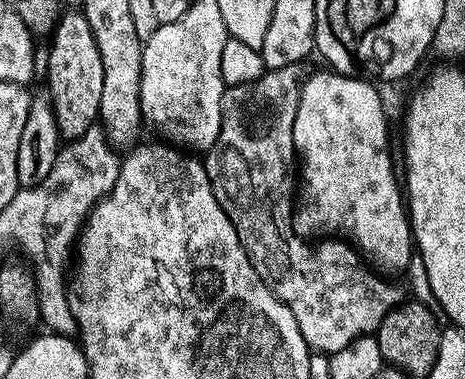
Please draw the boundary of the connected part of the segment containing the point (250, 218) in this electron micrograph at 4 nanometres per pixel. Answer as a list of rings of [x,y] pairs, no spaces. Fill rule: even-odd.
[[[298,65],[294,66],[286,66],[285,68],[277,68],[276,70],[268,70],[267,73],[262,74],[257,80],[253,80],[249,84],[237,84],[236,86],[228,86],[224,89],[223,92],[223,111],[221,112],[221,132],[217,136],[217,140],[213,143],[210,150],[206,151],[205,154],[205,165],[207,167],[207,175],[209,176],[209,180],[211,181],[211,187],[213,188],[213,192],[217,196],[217,200],[221,204],[221,208],[225,212],[225,216],[229,216],[229,220],[233,224],[233,228],[237,232],[237,236],[241,240],[241,244],[245,248],[245,252],[249,256],[249,260],[253,264],[253,268],[257,272],[257,276],[261,276],[261,280],[264,282],[265,285],[268,286],[272,290],[274,294],[278,296],[283,303],[289,308],[289,312],[293,312],[293,316],[297,320],[297,328],[301,328],[301,336],[305,336],[305,340],[307,341],[308,347],[312,351],[326,354],[328,356],[336,354],[338,350],[341,348],[345,348],[352,342],[353,340],[357,340],[358,338],[362,338],[364,336],[371,336],[378,331],[379,325],[381,324],[381,320],[385,320],[385,316],[392,310],[393,307],[399,305],[400,302],[404,301],[405,294],[402,294],[401,291],[398,290],[397,287],[394,286],[394,281],[388,280],[386,277],[380,276],[364,259],[361,257],[358,250],[355,249],[354,246],[348,244],[346,241],[343,240],[319,240],[312,244],[306,238],[300,238],[298,234],[296,234],[295,229],[291,227],[291,216],[293,213],[293,199],[296,197],[297,194],[297,155],[295,152],[295,145],[293,144],[293,120],[297,116],[297,104],[299,103],[299,91],[305,81],[305,74],[304,71],[299,71],[300,67]]]

